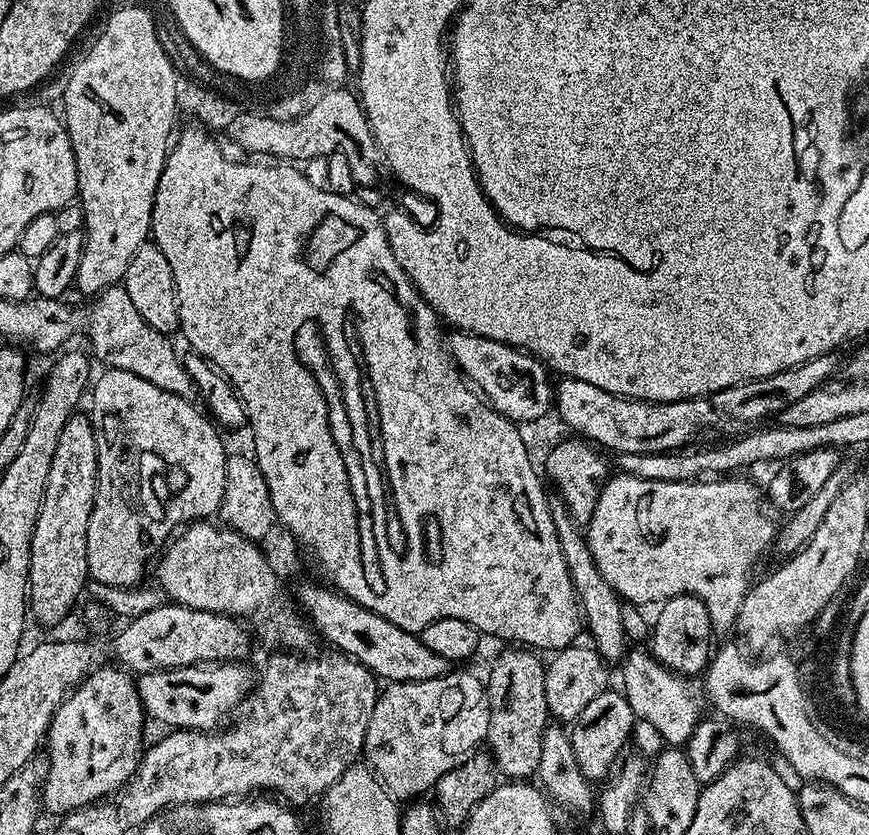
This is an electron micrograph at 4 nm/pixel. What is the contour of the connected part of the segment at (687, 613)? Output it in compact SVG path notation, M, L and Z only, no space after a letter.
M675 596L663 601L659 605L658 611L660 613L657 614L656 621L654 618L650 624L650 651L652 657L681 678L689 678L688 676L696 675L696 677L699 677L707 669L709 659L714 652L714 643L712 644L714 629L706 606L700 601L698 596Z

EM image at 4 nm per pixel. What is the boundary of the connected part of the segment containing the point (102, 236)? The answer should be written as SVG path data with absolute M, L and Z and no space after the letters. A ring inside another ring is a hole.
M120 8L109 18L104 33L81 58L64 88L62 119L74 150L78 198L84 214L85 242L74 284L85 296L121 283L127 277L134 254L151 235L153 203L174 136L172 123L178 116L174 96L177 75L178 69L172 65L156 33L151 14L144 8Z

